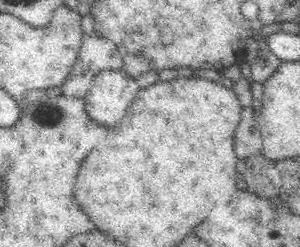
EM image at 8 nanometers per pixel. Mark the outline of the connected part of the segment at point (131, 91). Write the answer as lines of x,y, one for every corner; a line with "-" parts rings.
101,68
91,82
90,88
85,95
86,111
93,119
105,125
115,125
117,119
126,115
129,105
138,95
141,87
137,84
136,78
129,75
121,68

